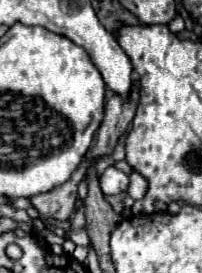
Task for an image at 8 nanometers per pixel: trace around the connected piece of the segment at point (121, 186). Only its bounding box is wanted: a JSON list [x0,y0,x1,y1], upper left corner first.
[100,167,128,195]

